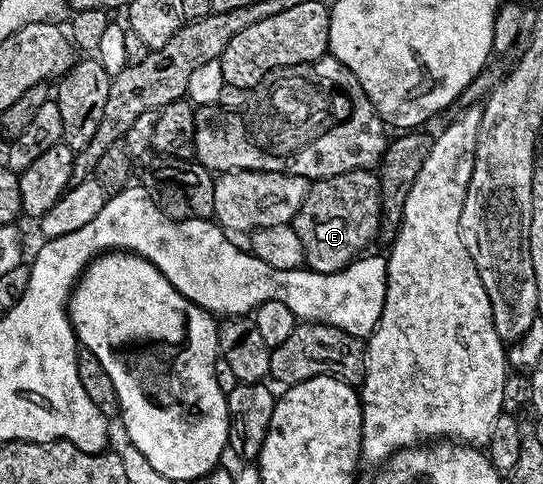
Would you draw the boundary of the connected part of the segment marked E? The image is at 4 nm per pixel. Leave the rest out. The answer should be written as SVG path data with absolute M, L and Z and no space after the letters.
M371 169L346 171L338 176L330 176L329 179L313 181L308 187L307 200L302 204L302 208L298 208L290 223L294 232L298 232L298 240L302 240L307 269L316 270L319 274L337 274L356 261L375 240L376 233L380 230L380 214L382 215L383 210L380 179Z

